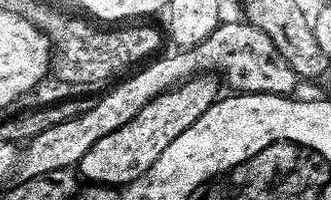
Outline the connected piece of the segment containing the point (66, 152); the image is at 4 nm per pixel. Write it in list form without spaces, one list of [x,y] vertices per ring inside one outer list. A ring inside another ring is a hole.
[[[242,18],[224,19],[217,26],[217,30],[213,30],[213,34],[205,38],[205,42],[195,48],[175,50],[172,53],[172,56],[160,55],[144,63],[138,70],[108,87],[104,91],[108,92],[99,101],[96,99],[92,103],[89,114],[69,118],[69,122],[61,122],[57,126],[49,126],[49,130],[41,130],[37,138],[26,141],[17,160],[18,175],[23,175],[27,182],[34,182],[53,170],[74,169],[79,160],[89,154],[89,149],[95,143],[101,142],[101,138],[105,138],[105,134],[121,130],[121,126],[125,126],[125,122],[133,122],[133,118],[137,118],[137,114],[141,114],[141,110],[145,110],[145,106],[149,106],[153,98],[165,94],[192,76],[214,74],[222,78],[225,84],[227,79],[227,84],[231,87],[228,89],[235,94],[291,96],[295,84],[297,85],[293,66],[289,66],[289,62],[281,58],[277,46],[273,46],[273,42],[261,30],[257,30],[257,26]]]

